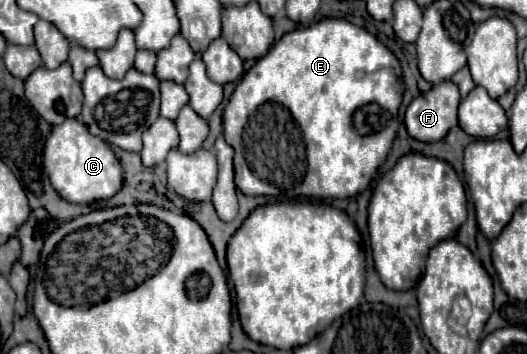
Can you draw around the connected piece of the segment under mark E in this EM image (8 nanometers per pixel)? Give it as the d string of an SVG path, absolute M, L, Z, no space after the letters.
M321 19L315 25L297 27L291 33L285 33L265 57L261 57L239 81L239 85L233 91L233 97L229 99L225 111L223 111L223 127L225 127L225 139L235 149L235 183L245 195L269 195L269 197L283 197L283 199L295 199L295 197L315 197L315 199L345 199L361 193L363 189L369 191L369 201L372 189L367 189L371 177L375 175L377 167L381 165L383 157L387 157L391 143L397 133L397 109L401 105L401 63L399 59L367 29L353 25L345 19Z

